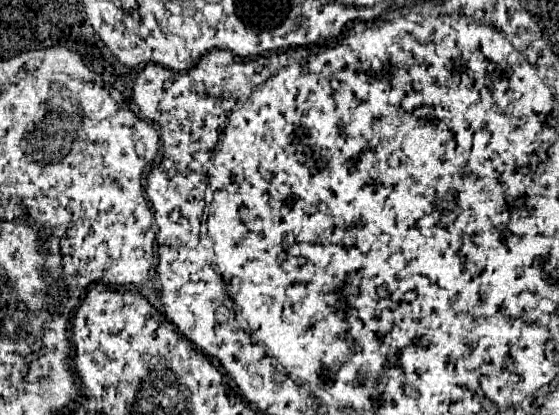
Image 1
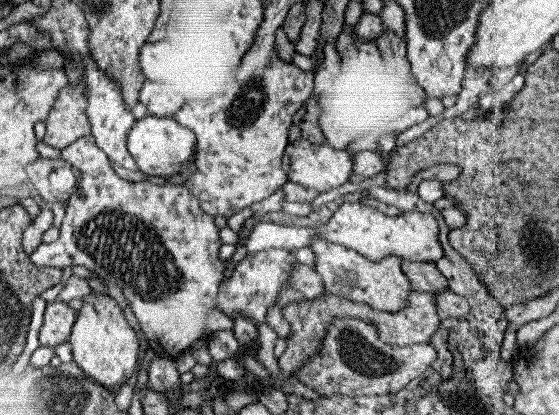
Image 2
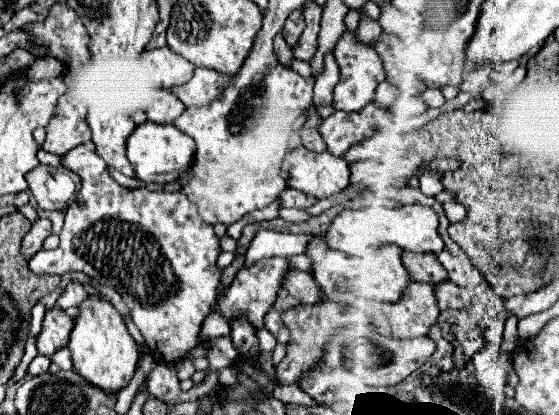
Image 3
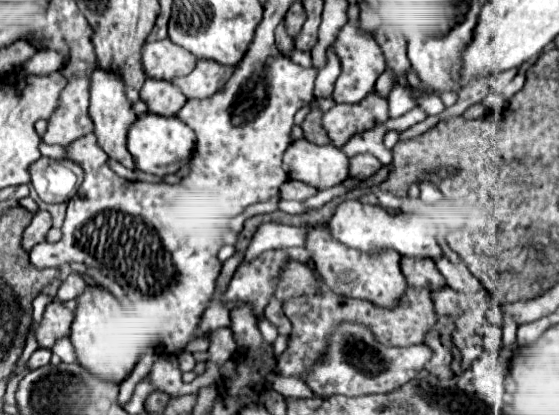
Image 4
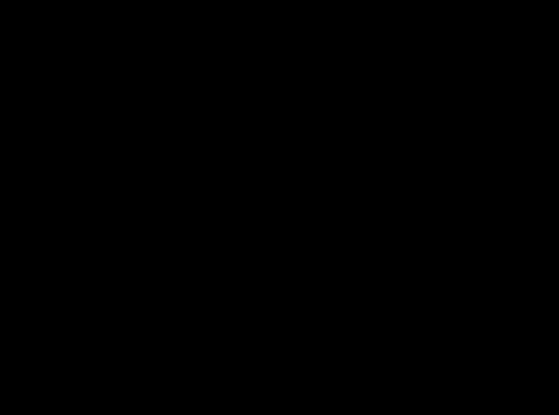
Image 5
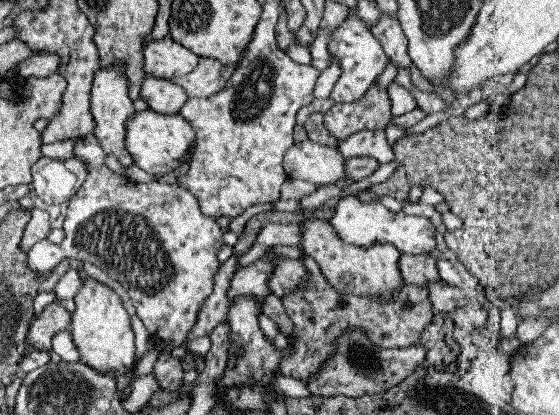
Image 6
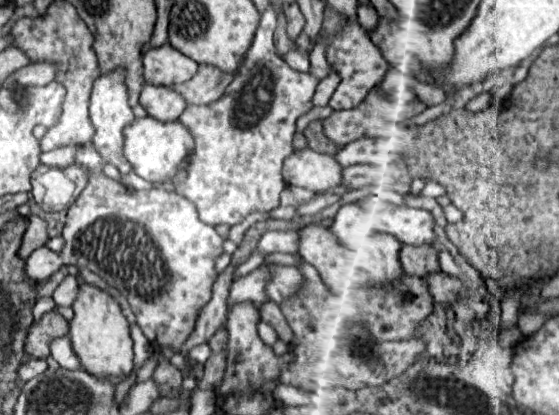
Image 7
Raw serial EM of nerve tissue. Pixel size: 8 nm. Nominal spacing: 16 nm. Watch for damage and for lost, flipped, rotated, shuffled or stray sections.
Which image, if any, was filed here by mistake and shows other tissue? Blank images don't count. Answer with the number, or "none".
1

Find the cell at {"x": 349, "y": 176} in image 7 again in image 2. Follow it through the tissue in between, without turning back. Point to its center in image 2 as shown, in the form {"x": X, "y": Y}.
{"x": 369, "y": 163}

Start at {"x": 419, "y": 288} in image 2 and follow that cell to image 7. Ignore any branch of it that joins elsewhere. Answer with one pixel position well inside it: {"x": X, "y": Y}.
{"x": 414, "y": 260}

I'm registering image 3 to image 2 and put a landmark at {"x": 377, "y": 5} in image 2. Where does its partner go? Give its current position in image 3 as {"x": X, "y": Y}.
{"x": 376, "y": 13}

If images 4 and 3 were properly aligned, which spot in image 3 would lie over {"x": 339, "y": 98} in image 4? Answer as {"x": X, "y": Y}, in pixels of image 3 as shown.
{"x": 338, "y": 105}

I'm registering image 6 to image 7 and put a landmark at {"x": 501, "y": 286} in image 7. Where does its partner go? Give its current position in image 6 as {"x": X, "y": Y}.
{"x": 500, "y": 294}

